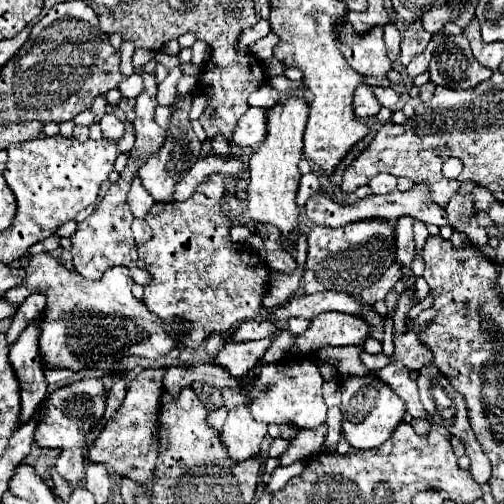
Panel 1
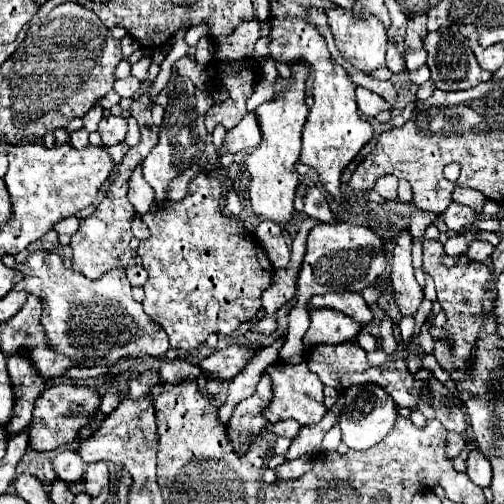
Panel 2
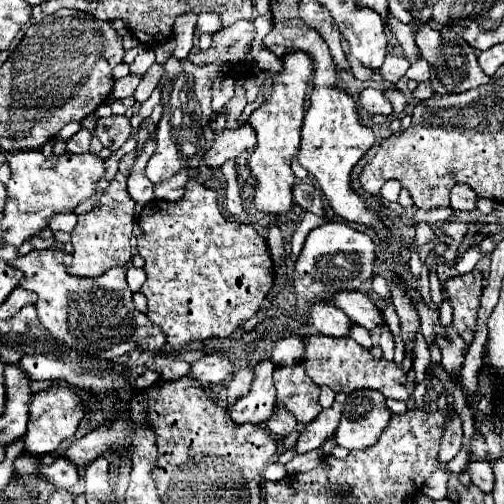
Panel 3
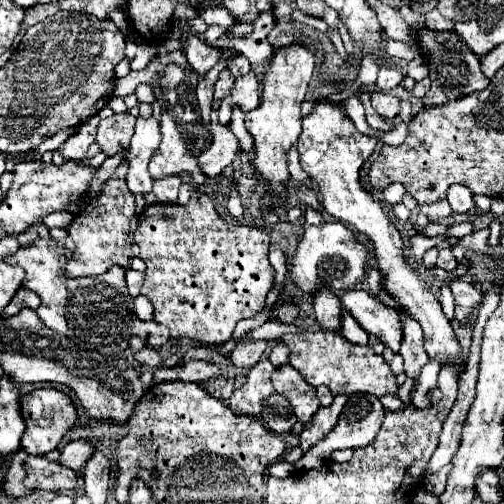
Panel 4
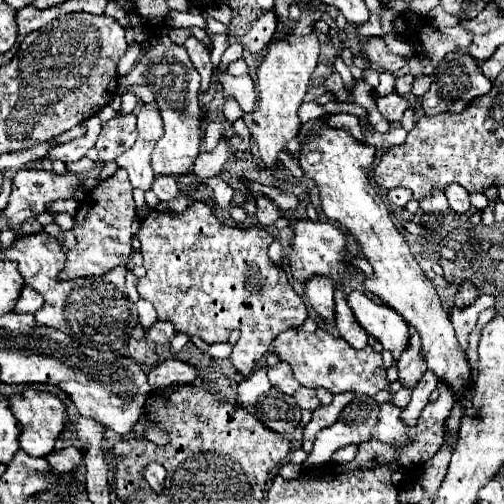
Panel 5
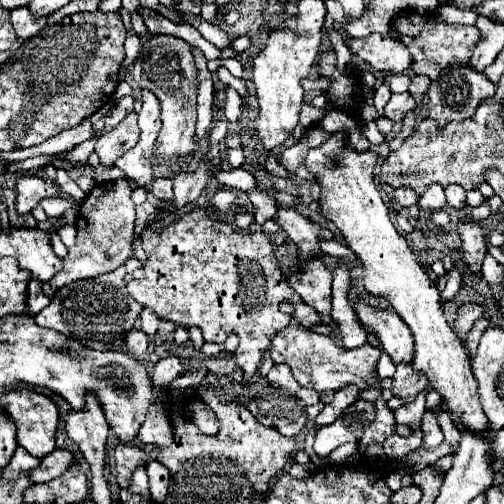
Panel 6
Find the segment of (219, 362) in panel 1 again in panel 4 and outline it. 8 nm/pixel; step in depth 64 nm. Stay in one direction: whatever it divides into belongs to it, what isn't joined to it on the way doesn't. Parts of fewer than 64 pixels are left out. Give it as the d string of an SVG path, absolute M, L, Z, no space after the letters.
M194 360L194 362L186 362L186 364L176 364L176 366L164 366L164 368L156 368L152 372L152 382L200 382L200 380L208 380L208 378L218 378L220 370L218 366L204 362L204 360Z

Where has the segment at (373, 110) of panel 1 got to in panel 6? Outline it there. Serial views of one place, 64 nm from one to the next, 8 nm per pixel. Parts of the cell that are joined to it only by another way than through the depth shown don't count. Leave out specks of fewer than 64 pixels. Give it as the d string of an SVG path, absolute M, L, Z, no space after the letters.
M404 92L404 94L392 94L384 112L386 112L386 118L390 118L392 122L400 122L414 108L416 108L414 96L410 92Z

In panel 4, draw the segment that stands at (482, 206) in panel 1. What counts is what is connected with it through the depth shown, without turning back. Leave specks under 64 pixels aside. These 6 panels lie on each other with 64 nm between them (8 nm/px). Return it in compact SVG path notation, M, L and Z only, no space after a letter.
M452 184L448 188L448 196L446 200L450 202L452 210L454 212L460 212L460 214L468 214L474 210L474 200L472 200L472 192L462 186L462 184Z

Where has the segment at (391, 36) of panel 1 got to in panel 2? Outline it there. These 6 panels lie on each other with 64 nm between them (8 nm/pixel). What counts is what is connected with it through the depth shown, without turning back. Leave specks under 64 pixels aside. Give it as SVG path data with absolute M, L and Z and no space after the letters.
M388 44L388 54L386 54L386 68L392 72L392 74L400 74L406 70L406 62L402 58L402 54L396 50L394 44Z

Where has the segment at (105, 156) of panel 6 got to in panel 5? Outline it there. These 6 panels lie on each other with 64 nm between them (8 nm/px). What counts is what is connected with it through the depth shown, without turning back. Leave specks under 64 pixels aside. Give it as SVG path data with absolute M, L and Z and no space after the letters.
M114 116L98 136L96 148L100 152L100 162L112 162L122 152L132 148L136 142L136 116Z

